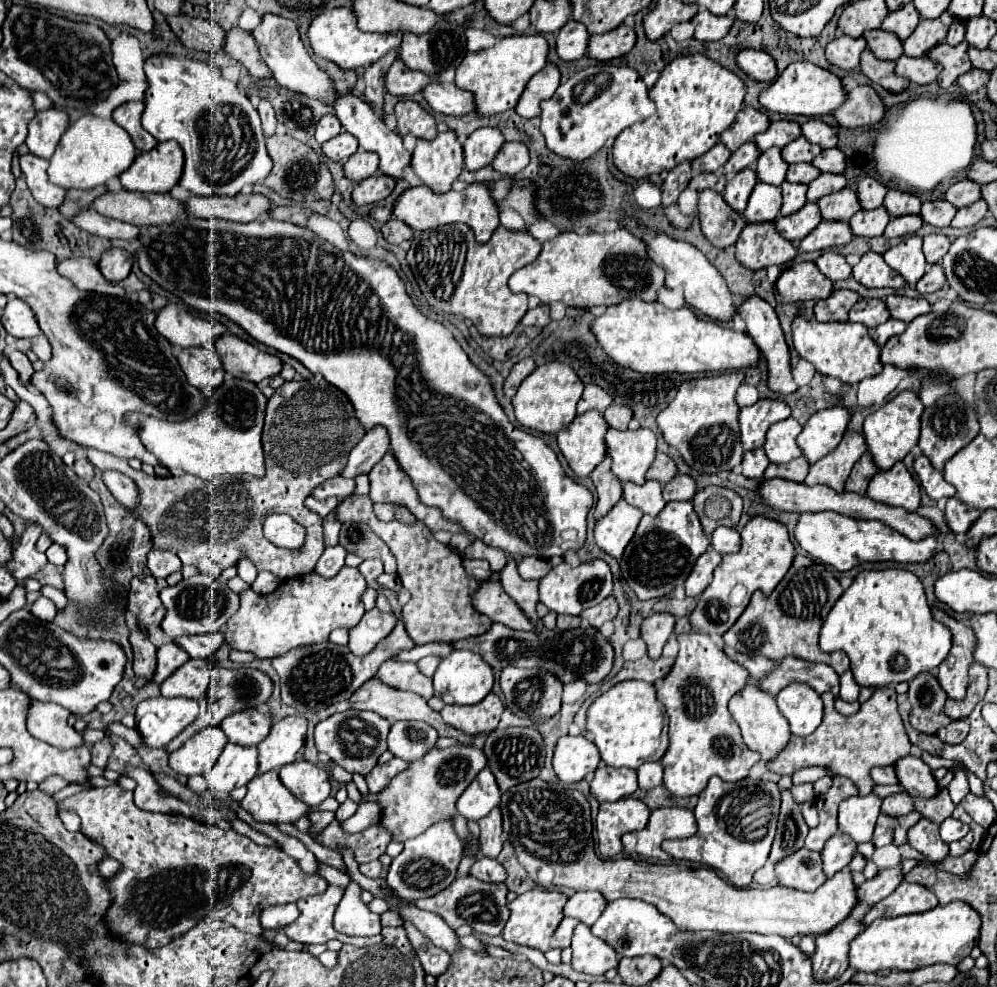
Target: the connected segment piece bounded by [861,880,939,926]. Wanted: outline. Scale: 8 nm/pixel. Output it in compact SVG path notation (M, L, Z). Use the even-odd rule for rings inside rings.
M901 882L897 890L881 900L879 904L873 904L867 916L861 920L863 926L869 926L875 918L895 918L895 916L905 916L905 914L917 914L917 912L927 912L935 908L939 902L935 894L925 888L923 884L911 884L911 882Z

